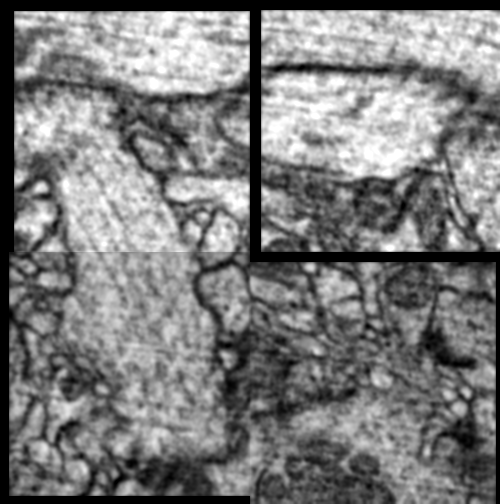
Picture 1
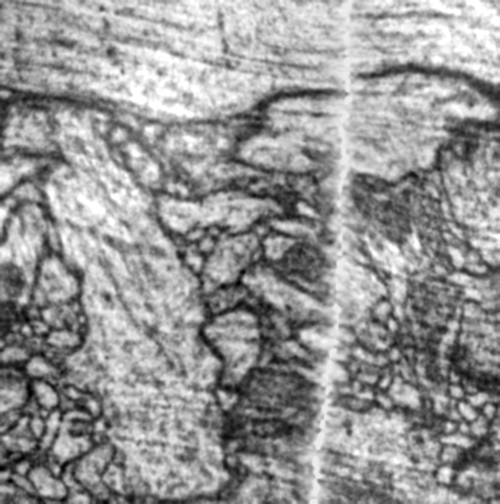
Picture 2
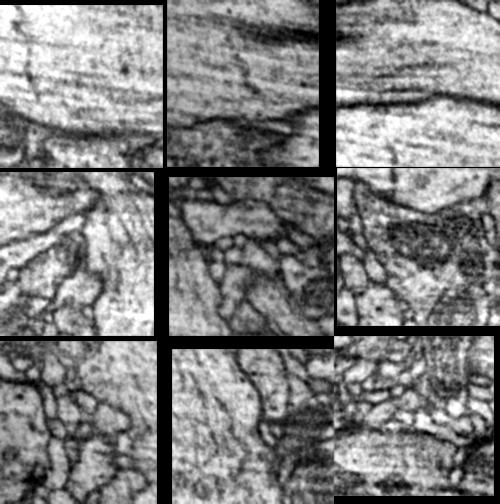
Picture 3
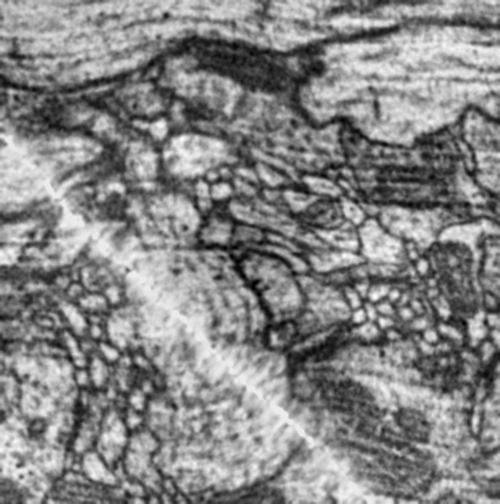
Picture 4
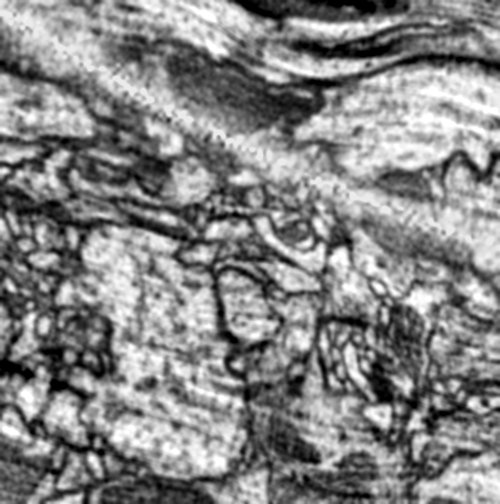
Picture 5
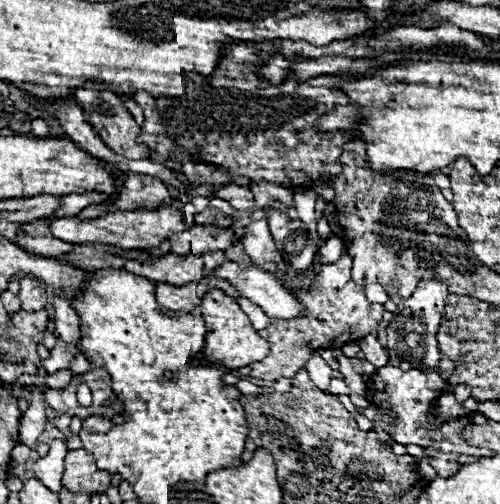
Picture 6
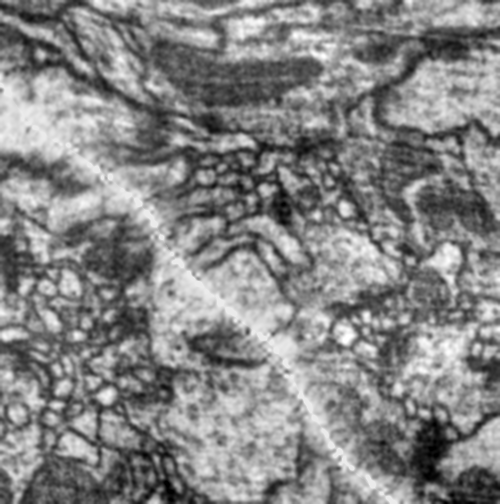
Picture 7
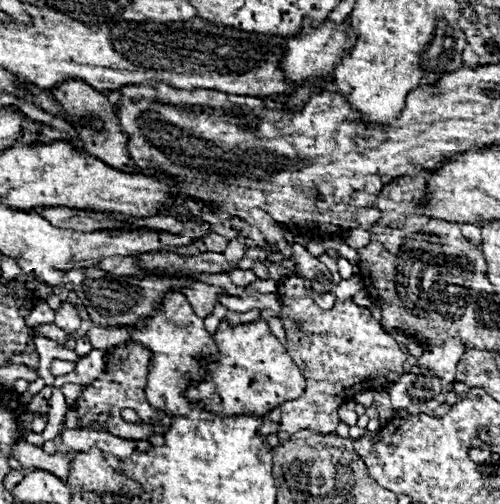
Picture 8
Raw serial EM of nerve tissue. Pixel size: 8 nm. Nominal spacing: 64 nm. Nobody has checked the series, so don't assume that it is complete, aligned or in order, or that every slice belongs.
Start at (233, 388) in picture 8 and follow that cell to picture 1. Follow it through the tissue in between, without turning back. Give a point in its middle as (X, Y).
(225, 291)

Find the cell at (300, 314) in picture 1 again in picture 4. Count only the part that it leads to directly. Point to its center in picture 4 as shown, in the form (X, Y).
(325, 261)

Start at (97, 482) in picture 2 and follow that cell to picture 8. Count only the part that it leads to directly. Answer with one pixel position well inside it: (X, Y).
(90, 471)

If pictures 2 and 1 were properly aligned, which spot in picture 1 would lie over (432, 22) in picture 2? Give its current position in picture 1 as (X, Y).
(428, 20)

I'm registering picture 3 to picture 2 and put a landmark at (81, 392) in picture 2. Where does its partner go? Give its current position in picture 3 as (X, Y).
(103, 409)

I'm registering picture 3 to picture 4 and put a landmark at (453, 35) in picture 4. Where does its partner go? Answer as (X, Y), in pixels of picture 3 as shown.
(490, 114)

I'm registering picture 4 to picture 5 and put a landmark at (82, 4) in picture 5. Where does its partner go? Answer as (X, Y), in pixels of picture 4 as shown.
(85, 34)

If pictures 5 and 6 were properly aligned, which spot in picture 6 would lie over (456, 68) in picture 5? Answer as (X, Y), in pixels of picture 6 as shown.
(450, 71)

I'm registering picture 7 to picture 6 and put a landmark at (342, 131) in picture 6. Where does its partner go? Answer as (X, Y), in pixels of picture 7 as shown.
(345, 94)

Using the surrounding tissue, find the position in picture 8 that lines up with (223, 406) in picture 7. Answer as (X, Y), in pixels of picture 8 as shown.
(208, 458)

